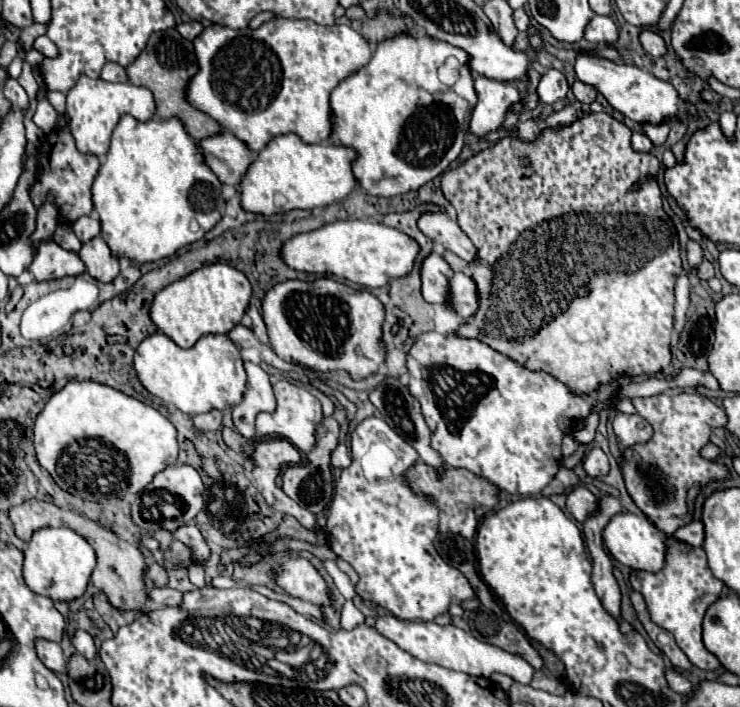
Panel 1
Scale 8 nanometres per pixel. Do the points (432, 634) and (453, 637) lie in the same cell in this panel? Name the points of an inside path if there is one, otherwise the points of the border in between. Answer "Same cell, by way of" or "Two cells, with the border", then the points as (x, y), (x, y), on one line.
Same cell, by way of (438, 646)

